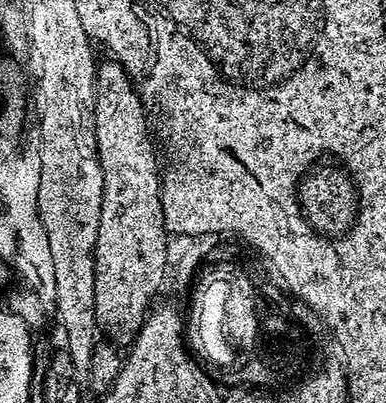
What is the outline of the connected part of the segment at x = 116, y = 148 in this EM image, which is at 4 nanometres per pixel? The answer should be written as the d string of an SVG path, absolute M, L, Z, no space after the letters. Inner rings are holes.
M106 61L96 67L95 74L94 135L97 136L98 162L102 172L102 204L95 245L94 312L100 333L109 342L125 348L133 344L146 322L153 298L169 270L166 258L169 235L164 224L161 173L148 133L146 105L127 70L114 61Z

